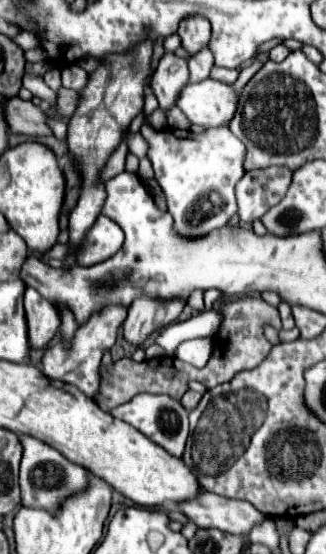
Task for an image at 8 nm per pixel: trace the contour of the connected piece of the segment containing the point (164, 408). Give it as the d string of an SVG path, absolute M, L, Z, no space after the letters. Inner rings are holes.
M142 393L142 395L132 397L128 403L114 407L110 413L116 419L122 419L122 421L130 423L132 427L136 427L140 433L144 433L150 441L154 441L156 445L166 449L170 455L182 457L186 439L188 439L188 411L180 405L180 401L174 401L172 397L166 397L166 395Z

